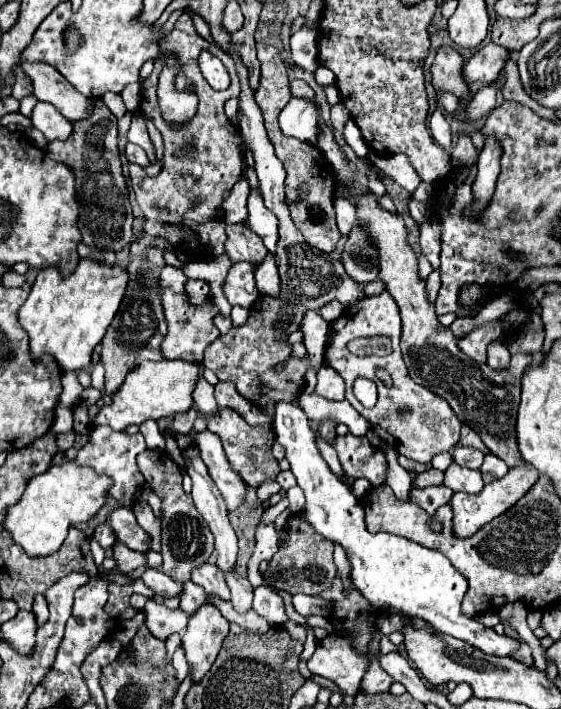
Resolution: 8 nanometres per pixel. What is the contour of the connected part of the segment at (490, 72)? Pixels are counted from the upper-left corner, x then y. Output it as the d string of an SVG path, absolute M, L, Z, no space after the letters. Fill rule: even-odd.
M488 43L482 47L470 61L464 63L464 79L468 83L494 83L506 61L512 57L512 51L506 47L498 47L496 43Z

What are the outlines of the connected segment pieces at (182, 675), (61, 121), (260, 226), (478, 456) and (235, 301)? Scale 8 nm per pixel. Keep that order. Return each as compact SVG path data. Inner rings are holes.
M179 646L173 654L172 665L176 671L176 679L181 683L187 677L189 670L182 646Z
M38 103L32 113L32 125L44 133L44 137L56 137L56 139L68 139L74 131L72 123L64 119L50 103Z
M254 191L248 197L248 227L262 237L266 249L276 258L276 243L278 243L278 219L270 209L262 203L262 193Z
M456 447L452 451L452 455L458 465L468 467L468 469L480 469L482 461L484 461L484 453L478 449L472 449L472 447Z
M234 263L232 269L228 271L226 283L224 283L224 293L230 301L230 305L240 305L240 307L252 307L256 299L260 297L256 283L254 283L254 265L250 263Z

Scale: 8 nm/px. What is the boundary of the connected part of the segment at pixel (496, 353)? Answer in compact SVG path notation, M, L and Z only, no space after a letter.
M502 337L498 343L488 347L488 365L494 371L508 369L508 365L510 365L510 353L508 353L508 345L506 343L508 343L508 339Z

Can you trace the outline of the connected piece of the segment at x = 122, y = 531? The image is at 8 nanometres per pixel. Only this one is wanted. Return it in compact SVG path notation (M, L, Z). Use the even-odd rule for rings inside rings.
M126 507L114 509L108 523L114 529L120 543L128 545L134 551L142 551L142 553L148 551L148 533L138 525L138 521L130 509L126 509Z

